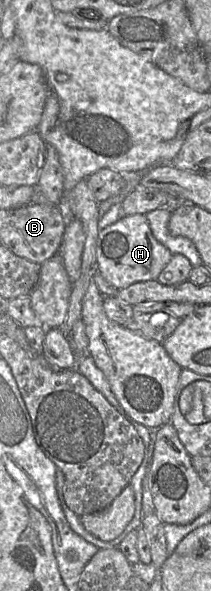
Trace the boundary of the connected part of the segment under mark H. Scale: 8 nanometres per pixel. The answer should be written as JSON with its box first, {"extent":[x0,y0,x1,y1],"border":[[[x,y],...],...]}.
{"extent":[96,214,173,290],"border":[[[145,214],[126,215],[99,231],[96,258],[98,271],[118,290],[137,282],[157,280],[173,254],[152,234]]]}

